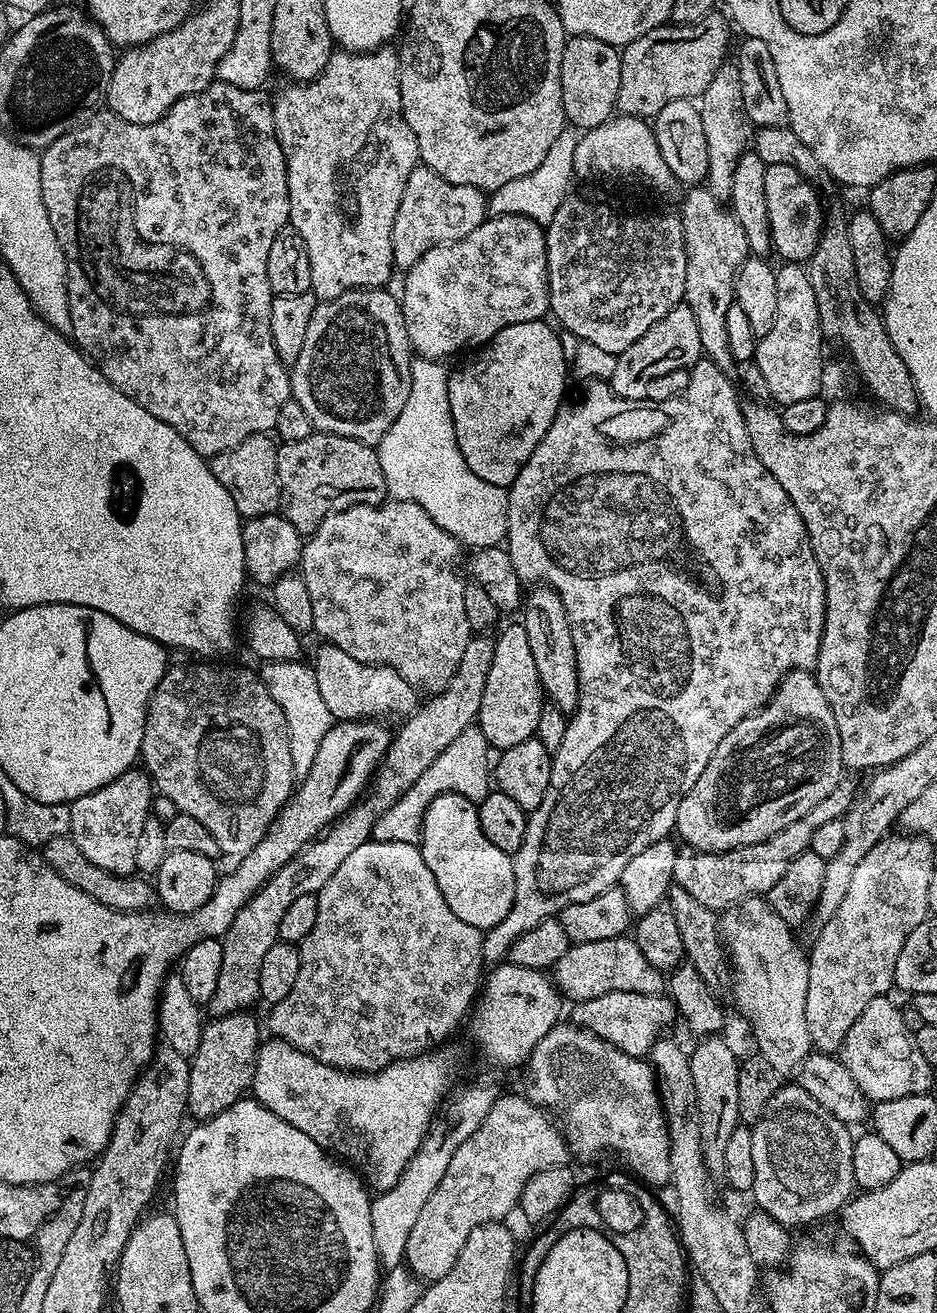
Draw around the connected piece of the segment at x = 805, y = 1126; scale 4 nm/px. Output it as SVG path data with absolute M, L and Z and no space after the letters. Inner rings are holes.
M788 1083L776 1089L762 1118L751 1125L754 1138L754 1186L750 1196L751 1199L756 1199L755 1207L759 1211L770 1214L770 1218L782 1225L793 1226L792 1224L812 1224L831 1212L839 1213L852 1199L856 1183L852 1161L854 1136L853 1133L848 1133L851 1132L849 1125L831 1116L799 1083Z

